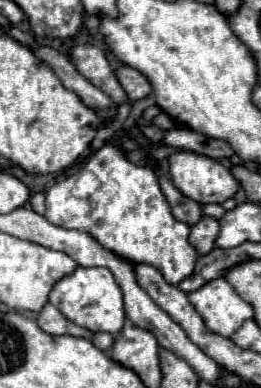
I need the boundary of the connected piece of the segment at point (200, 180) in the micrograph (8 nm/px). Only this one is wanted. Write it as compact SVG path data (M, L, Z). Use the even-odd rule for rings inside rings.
M173 152L169 156L169 174L173 178L175 188L181 190L191 200L197 200L199 204L211 204L211 202L223 204L227 198L233 198L239 188L239 182L233 178L227 166L223 166L213 158L193 154L193 152Z

